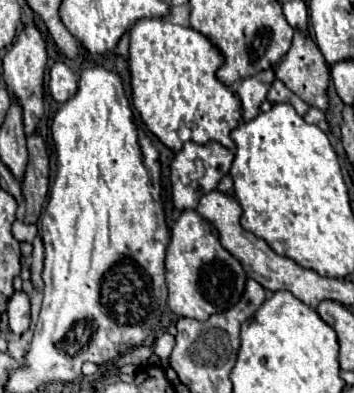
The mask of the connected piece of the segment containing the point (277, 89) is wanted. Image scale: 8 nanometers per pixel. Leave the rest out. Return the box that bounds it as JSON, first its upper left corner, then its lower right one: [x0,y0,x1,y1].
[267,78,309,116]

